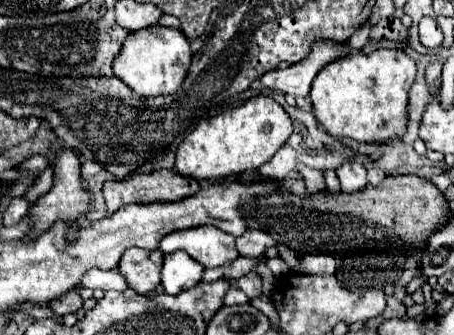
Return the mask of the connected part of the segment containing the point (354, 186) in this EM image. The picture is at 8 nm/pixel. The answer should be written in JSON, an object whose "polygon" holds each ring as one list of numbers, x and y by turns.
{"polygon":[[347,159,343,165,337,167,337,177,341,181,341,191,343,193,355,193,361,191,367,185,367,173,363,163,357,159]]}

